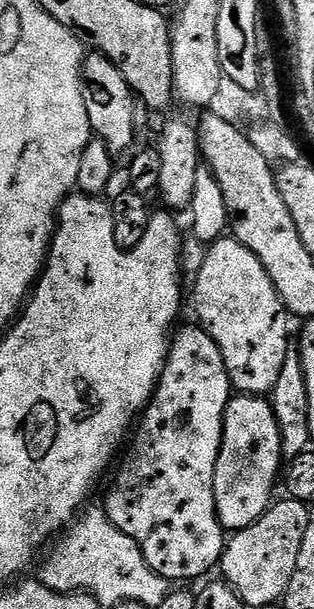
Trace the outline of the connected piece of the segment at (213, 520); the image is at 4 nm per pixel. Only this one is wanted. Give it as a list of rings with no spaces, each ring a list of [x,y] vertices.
[[[198,324],[182,326],[174,331],[171,350],[167,353],[155,394],[134,427],[131,447],[129,442],[127,455],[107,490],[105,503],[109,520],[113,520],[125,536],[137,540],[145,560],[149,560],[149,568],[165,576],[172,584],[187,584],[190,578],[209,573],[214,566],[216,569],[220,565],[223,557],[225,531],[215,507],[213,476],[221,452],[223,417],[233,397],[229,372],[213,336],[205,333]]]

